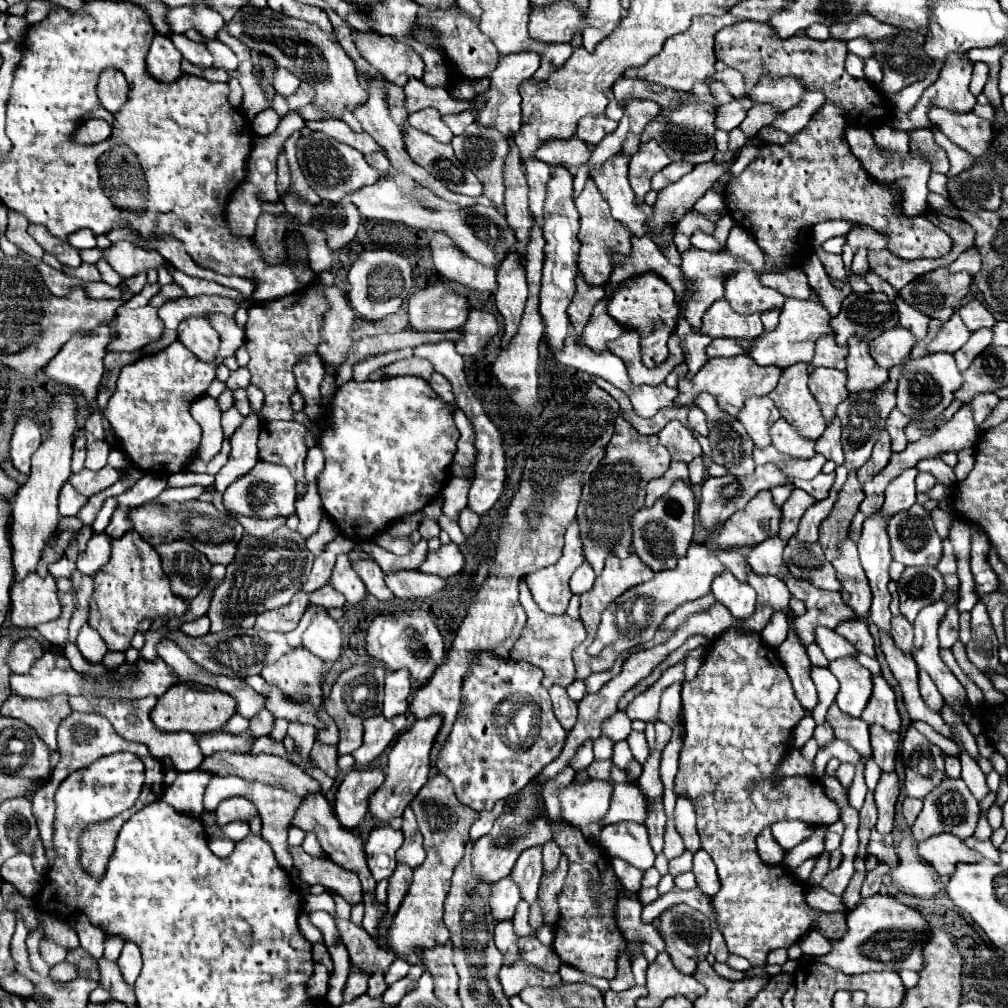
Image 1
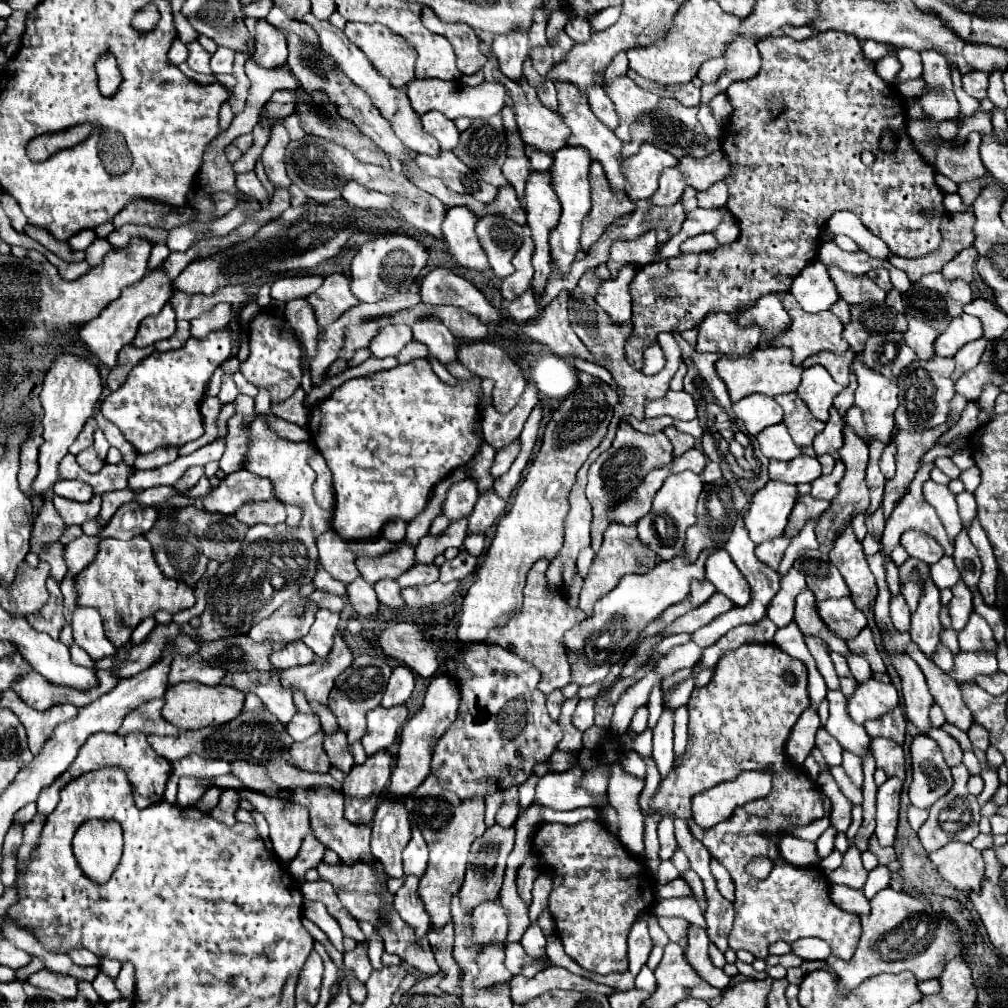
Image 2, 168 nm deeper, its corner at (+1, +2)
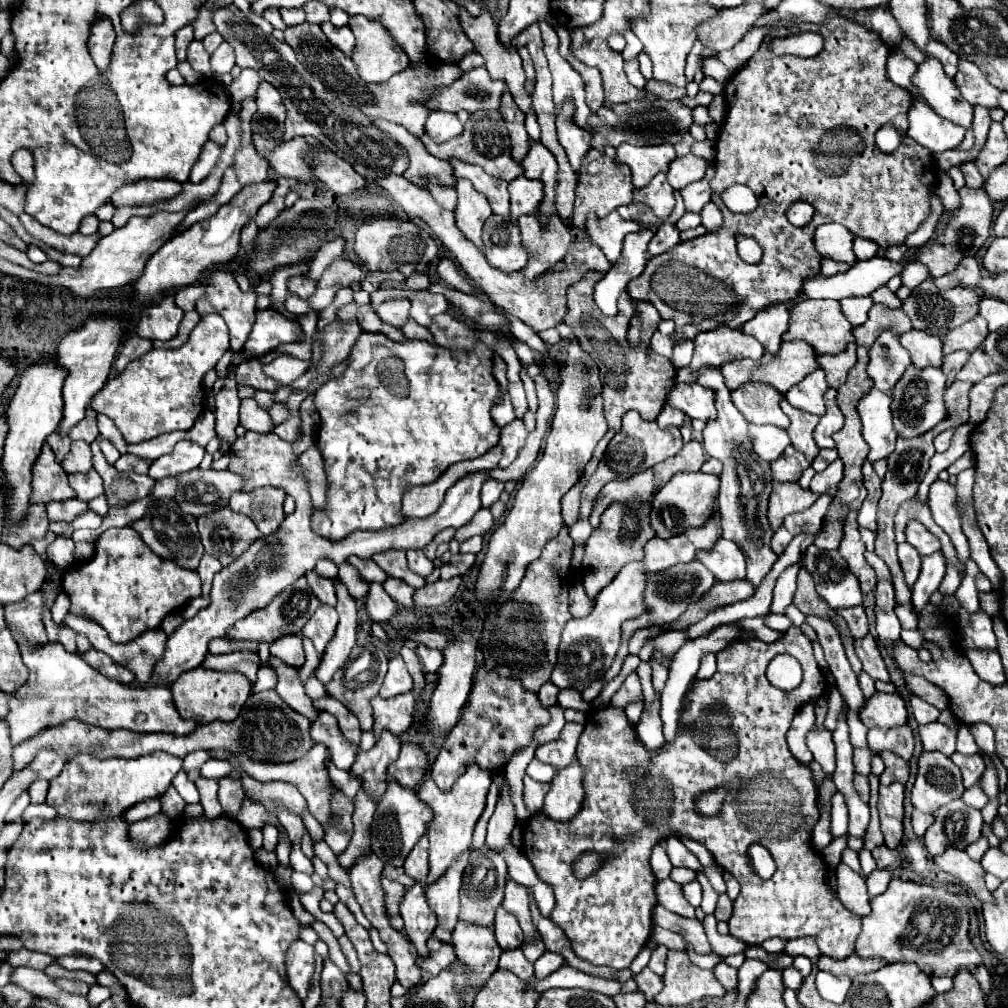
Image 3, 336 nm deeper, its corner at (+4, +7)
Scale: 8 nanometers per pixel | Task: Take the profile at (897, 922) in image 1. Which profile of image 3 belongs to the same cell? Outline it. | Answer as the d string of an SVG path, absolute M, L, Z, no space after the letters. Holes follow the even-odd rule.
M893 878L883 894L871 898L871 914L863 918L863 930L855 944L855 952L861 958L879 956L887 960L887 964L913 962L927 976L951 978L959 968L967 968L973 972L981 988L989 992L989 972L985 966L981 966L981 956L971 944L967 930L967 908L955 894L943 888Z

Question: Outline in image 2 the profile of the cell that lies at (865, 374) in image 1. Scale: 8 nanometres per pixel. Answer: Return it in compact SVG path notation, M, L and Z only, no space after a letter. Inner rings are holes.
M860 357L854 359L852 371L858 377L858 389L856 389L856 407L864 413L864 425L870 439L880 439L884 445L890 445L894 435L894 411L898 407L898 385L896 381L886 379L884 375L868 369Z

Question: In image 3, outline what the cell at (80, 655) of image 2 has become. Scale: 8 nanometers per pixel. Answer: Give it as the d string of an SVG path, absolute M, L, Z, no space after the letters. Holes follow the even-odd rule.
M61 628L61 632L59 632L59 642L69 650L69 652L77 652L77 644L75 644L75 638L77 638L77 634L73 632L73 630L69 630L69 628Z

